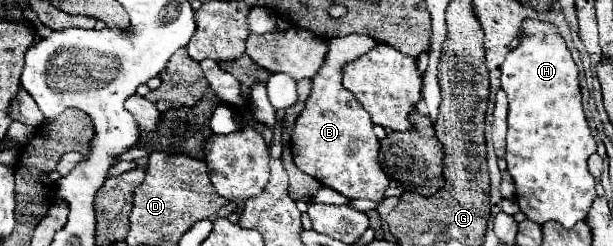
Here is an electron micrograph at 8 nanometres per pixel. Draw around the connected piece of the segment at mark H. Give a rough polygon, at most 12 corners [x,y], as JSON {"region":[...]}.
{"region":[[551,22],[501,68],[507,172],[537,224],[597,196],[579,70]]}

